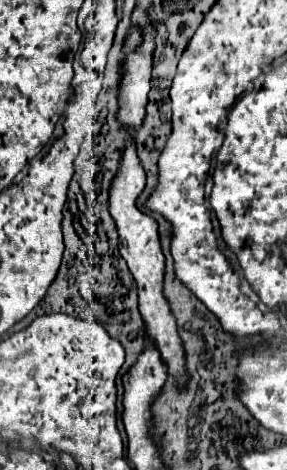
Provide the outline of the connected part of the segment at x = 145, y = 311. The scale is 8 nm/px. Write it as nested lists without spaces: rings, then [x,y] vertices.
[[[128,142],[122,164],[118,170],[118,176],[112,182],[110,188],[110,214],[116,220],[118,226],[118,250],[120,256],[126,260],[136,284],[138,284],[138,298],[140,298],[140,314],[146,324],[146,332],[152,334],[156,348],[162,354],[162,360],[168,364],[168,374],[178,374],[182,370],[182,340],[178,338],[176,322],[174,316],[170,314],[168,302],[162,294],[162,278],[164,278],[164,254],[160,250],[160,240],[158,240],[158,224],[156,220],[146,214],[144,210],[138,208],[138,196],[142,194],[146,186],[146,176],[144,170],[136,158],[134,144]]]

